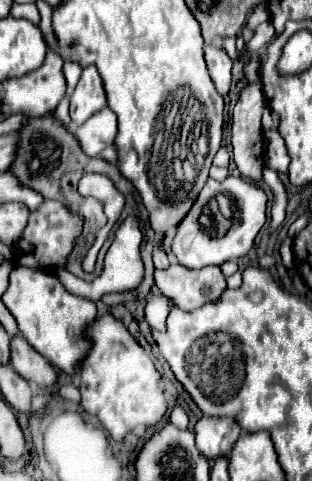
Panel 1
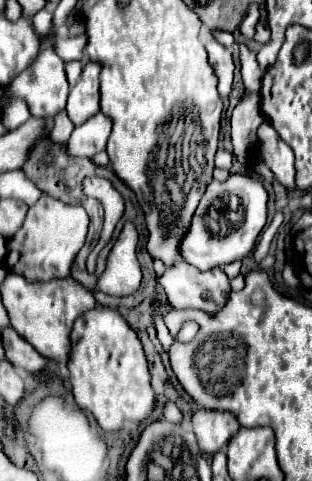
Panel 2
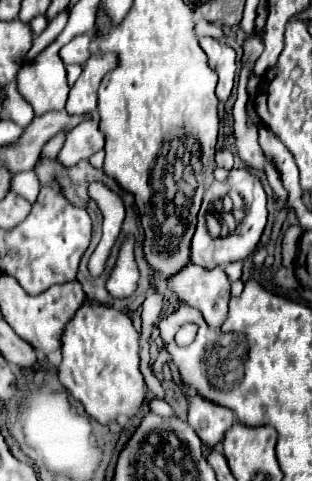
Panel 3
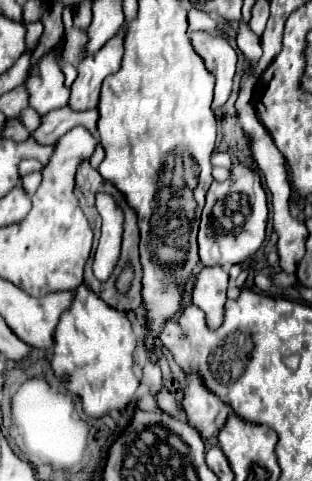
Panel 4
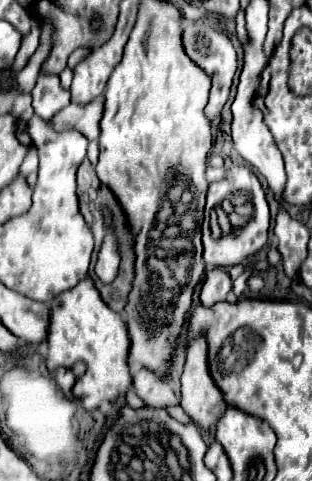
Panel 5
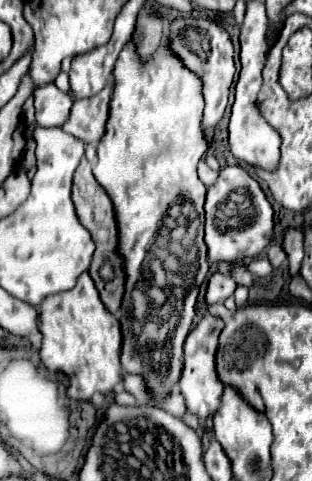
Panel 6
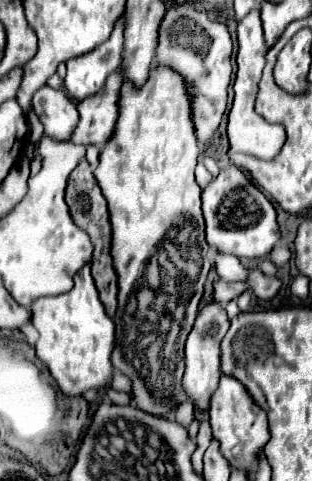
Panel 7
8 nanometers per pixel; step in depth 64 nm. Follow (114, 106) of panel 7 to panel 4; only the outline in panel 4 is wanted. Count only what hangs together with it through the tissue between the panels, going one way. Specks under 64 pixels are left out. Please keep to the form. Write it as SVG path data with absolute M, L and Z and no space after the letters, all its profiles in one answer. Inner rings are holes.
M66 106L66 108L60 108L60 110L48 112L48 116L42 116L40 128L36 128L32 138L38 144L52 144L60 136L64 136L64 132L72 130L74 126L86 126L90 132L96 132L96 120L98 120L96 108L86 110L86 112L76 112L76 110L70 110Z

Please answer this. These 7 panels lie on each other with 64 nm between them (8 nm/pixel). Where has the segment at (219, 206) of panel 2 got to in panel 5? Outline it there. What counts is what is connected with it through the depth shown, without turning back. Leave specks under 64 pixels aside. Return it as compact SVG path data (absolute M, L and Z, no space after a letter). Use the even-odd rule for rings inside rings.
M234 170L228 172L224 180L210 184L202 222L202 246L204 246L202 258L206 266L226 268L254 256L258 250L266 246L268 228L270 228L270 210L256 174L246 170L244 174L236 176Z

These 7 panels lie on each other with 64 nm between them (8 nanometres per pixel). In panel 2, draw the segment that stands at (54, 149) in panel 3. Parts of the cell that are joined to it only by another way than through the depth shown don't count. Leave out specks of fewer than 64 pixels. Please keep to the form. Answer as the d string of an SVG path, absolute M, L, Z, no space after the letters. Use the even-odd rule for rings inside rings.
M66 110L60 112L60 114L56 116L56 130L52 132L52 140L56 140L56 142L60 142L60 140L62 140L62 142L68 140L72 128L74 128L74 124L72 124L72 120L68 118Z

